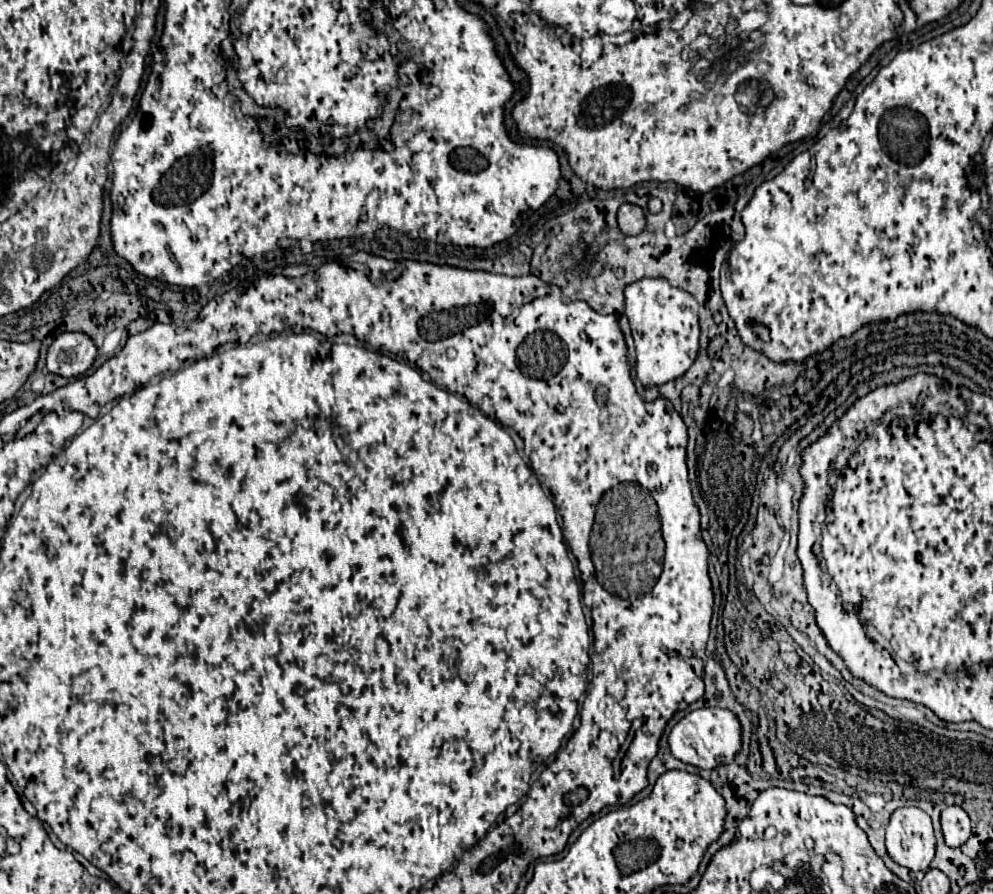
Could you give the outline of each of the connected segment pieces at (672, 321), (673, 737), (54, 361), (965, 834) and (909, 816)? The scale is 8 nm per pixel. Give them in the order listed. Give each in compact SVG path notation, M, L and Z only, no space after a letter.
M636 281L626 287L626 317L632 327L632 337L636 343L636 375L642 385L662 385L676 377L682 377L684 371L694 363L698 355L698 303L684 289L672 287L666 281Z
M696 709L684 715L668 735L670 753L682 763L696 765L700 769L714 769L724 763L732 763L734 755L740 751L742 729L736 715L728 709Z
M62 333L54 339L46 355L46 367L60 377L76 377L90 369L96 359L96 345L84 333Z
M950 805L940 817L944 841L948 847L962 847L970 837L970 817L958 805Z
M918 807L896 809L886 827L888 855L910 871L926 871L934 859L934 831L930 817Z

